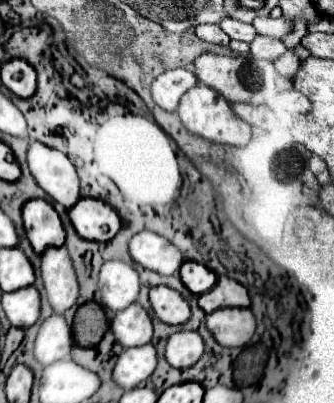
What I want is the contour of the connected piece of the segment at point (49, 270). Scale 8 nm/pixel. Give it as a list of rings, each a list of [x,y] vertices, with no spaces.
[[[49,247],[41,253],[41,279],[47,301],[55,313],[65,313],[79,297],[77,277],[65,247]]]

